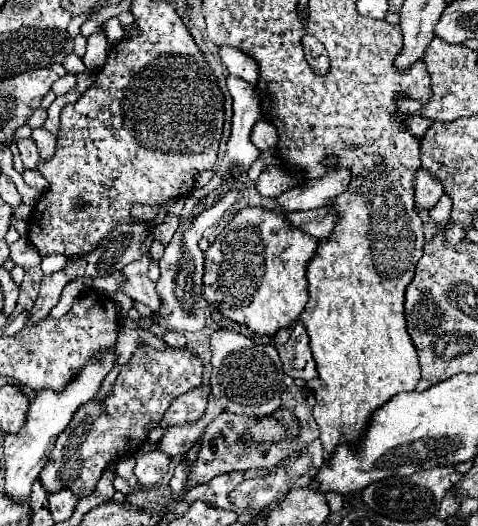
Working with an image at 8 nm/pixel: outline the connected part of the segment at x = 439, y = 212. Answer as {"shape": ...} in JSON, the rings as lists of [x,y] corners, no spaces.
{"shape":[[[443,194],[441,204],[435,206],[435,208],[429,212],[429,216],[431,216],[431,220],[433,220],[435,224],[445,226],[445,224],[449,222],[449,214],[451,214],[451,198],[449,198],[447,194]]]}

